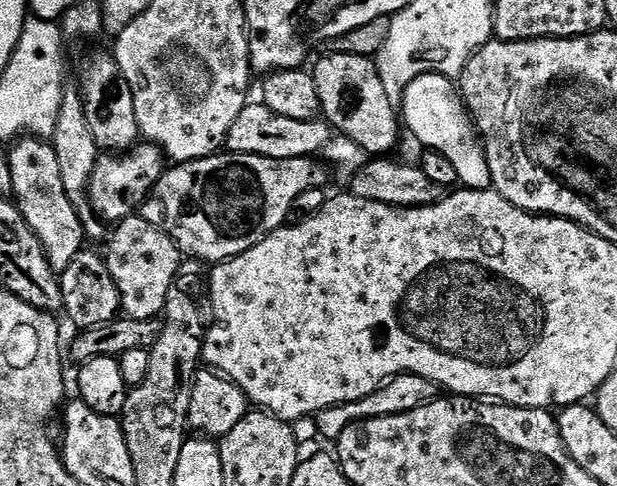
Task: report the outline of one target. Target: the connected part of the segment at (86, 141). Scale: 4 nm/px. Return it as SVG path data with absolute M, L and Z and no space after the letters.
M69 86L65 89L65 97L59 106L59 122L55 122L55 134L51 138L51 143L55 150L55 158L59 158L59 174L63 178L63 190L67 190L67 198L71 198L71 202L79 214L86 237L90 241L99 239L101 235L104 237L106 225L102 223L97 213L89 205L88 189L99 149L95 138L92 137L90 127L87 126L82 93L76 87L73 89L73 86Z

